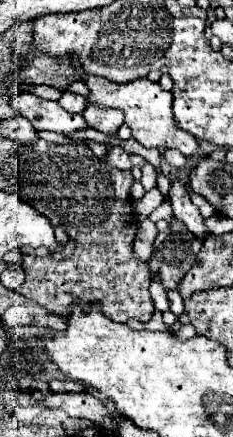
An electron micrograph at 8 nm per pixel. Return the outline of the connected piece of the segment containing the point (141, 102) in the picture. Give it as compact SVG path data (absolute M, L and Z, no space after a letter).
M84 75L82 81L90 89L88 101L92 103L102 103L106 107L116 107L126 113L126 125L132 129L132 137L142 145L142 147L156 147L156 149L178 149L186 157L192 157L198 153L200 145L198 141L174 123L172 115L172 93L164 91L158 83L150 79L136 79L130 83L114 83L104 77L96 75Z

